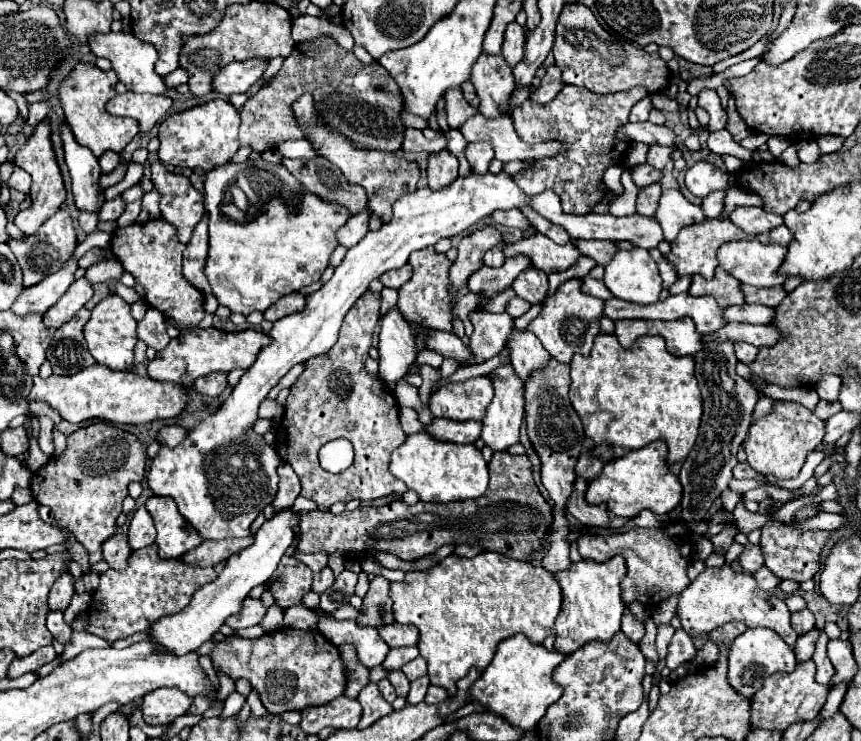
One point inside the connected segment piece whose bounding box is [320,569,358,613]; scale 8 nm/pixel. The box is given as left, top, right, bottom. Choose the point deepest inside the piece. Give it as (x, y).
(343, 588)

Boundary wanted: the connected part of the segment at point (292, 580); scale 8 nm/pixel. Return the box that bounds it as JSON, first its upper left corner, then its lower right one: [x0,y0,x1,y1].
[264,557,312,609]

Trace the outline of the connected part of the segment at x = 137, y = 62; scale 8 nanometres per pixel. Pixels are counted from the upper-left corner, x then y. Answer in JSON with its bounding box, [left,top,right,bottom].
[90,33,170,95]

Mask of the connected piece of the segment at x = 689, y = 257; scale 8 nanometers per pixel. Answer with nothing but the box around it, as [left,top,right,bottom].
[664,217,750,279]

